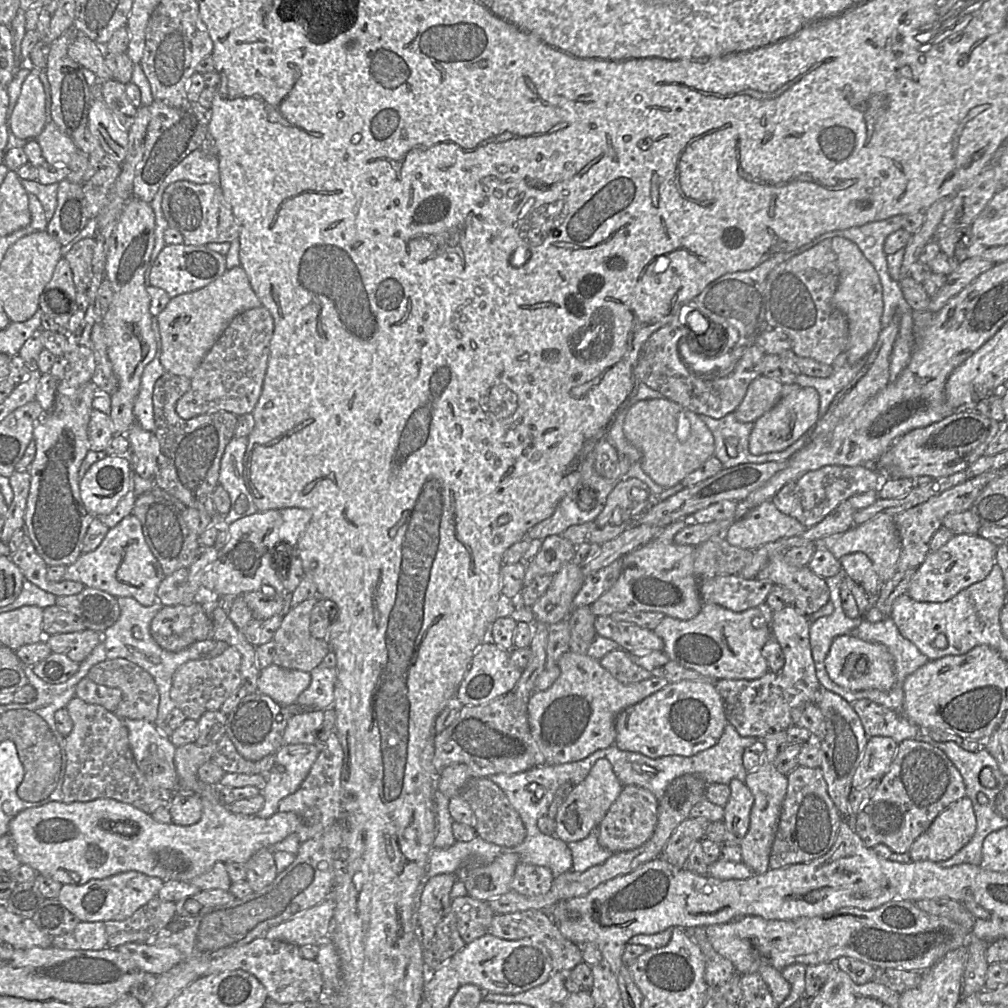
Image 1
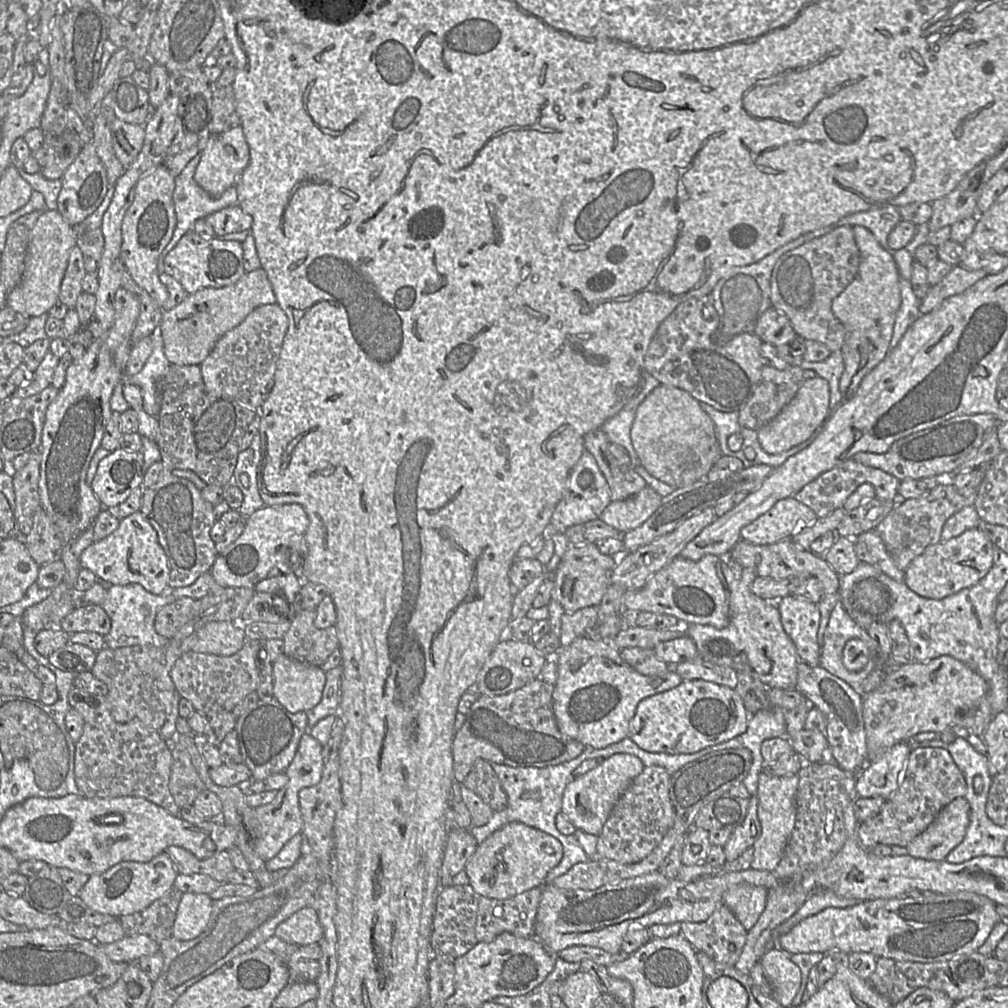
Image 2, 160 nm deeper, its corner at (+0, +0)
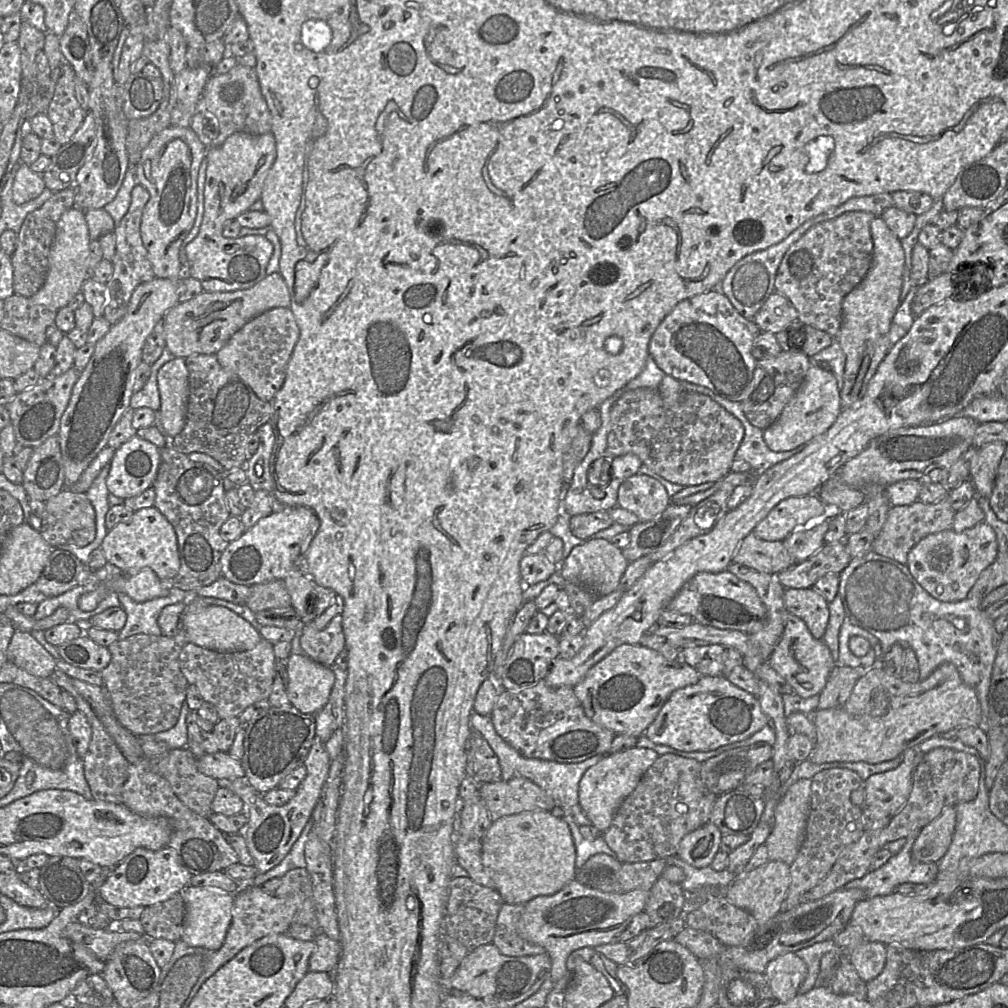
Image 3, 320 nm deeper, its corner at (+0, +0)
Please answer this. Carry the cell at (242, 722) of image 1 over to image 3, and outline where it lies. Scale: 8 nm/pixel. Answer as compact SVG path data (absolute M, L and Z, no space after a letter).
M290 703L264 709L243 725L245 725L245 736L241 763L245 778L262 795L278 788L283 778L303 765L316 736L315 716L303 714Z

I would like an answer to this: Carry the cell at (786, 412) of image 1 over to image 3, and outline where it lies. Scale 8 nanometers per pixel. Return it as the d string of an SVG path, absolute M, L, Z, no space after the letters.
M811 366L803 384L780 416L771 426L763 430L763 439L768 448L774 452L793 450L825 433L835 422L842 409L841 394L835 376L829 370Z

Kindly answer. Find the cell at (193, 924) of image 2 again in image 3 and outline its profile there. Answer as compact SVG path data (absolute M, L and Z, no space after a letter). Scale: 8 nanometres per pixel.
M188 885L181 891L181 895L185 904L185 921L180 940L191 947L212 951L220 949L231 924L234 894Z

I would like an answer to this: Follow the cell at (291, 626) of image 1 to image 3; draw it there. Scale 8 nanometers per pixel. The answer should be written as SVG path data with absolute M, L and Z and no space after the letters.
M336 615L323 630L315 629L310 623L301 627L300 645L305 656L316 663L330 667L338 655L345 649L342 615Z

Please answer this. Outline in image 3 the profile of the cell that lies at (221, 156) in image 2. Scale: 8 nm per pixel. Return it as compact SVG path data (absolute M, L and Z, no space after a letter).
M236 132L221 145L208 147L203 219L196 237L185 248L180 247L183 273L198 280L205 292L247 289L267 275L266 267L273 253L273 244L262 235L225 238L222 230L226 222L260 202L266 176L275 158L276 142L271 133Z

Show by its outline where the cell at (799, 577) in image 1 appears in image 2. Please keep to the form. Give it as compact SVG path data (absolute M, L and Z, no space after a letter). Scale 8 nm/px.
M783 539L768 545L755 545L740 540L730 551L730 560L735 568L752 569L759 577L773 579L786 579L793 576L804 579L815 577L822 583L824 595L838 593L839 590L840 576L832 569L824 557L803 549L791 539Z

